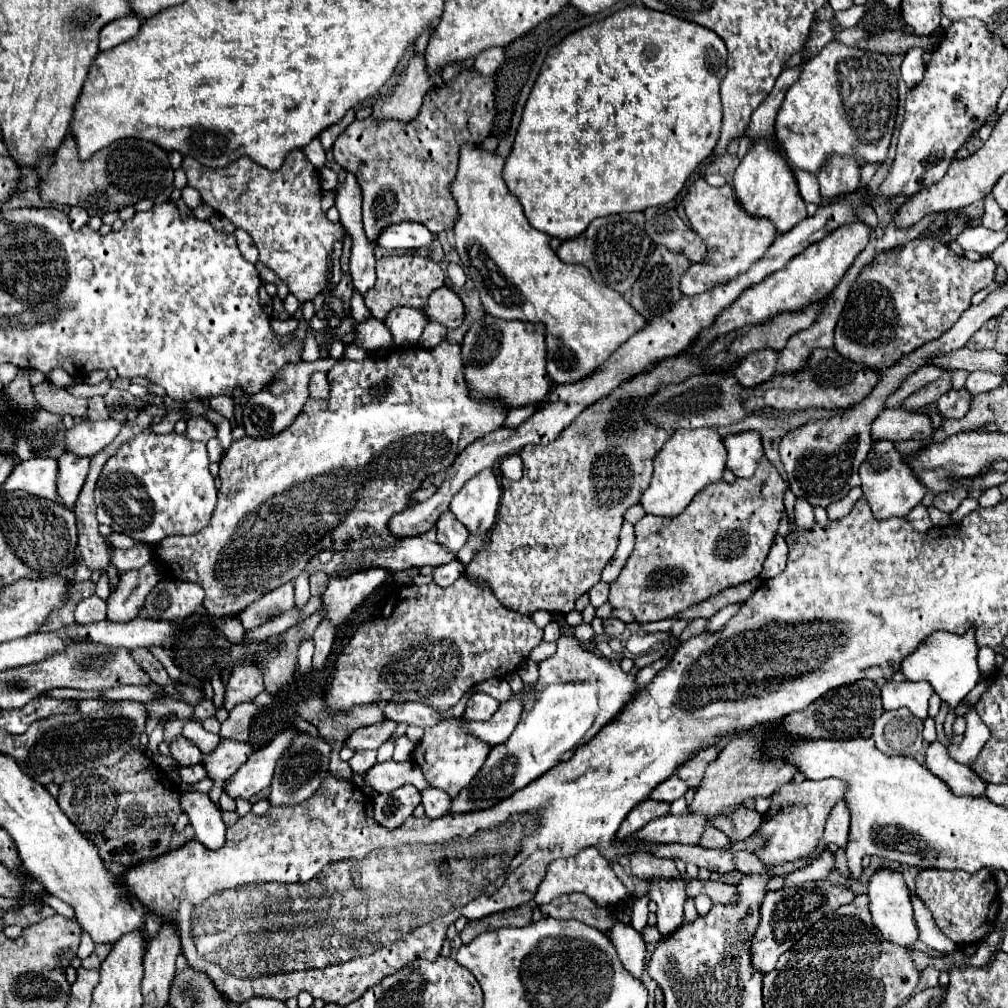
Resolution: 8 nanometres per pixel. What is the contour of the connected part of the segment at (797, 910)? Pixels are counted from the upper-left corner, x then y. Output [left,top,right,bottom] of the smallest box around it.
[752,882,856,972]

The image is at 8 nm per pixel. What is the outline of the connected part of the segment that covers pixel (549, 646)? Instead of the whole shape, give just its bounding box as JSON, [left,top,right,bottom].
[530,642,556,662]

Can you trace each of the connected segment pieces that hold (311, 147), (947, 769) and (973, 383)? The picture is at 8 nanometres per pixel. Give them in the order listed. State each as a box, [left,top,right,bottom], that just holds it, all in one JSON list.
[[302,138,326,170],[926,742,986,798],[964,372,1002,396]]

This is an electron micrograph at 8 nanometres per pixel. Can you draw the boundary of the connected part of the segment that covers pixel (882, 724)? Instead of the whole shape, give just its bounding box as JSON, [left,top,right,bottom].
[874,708,922,756]

